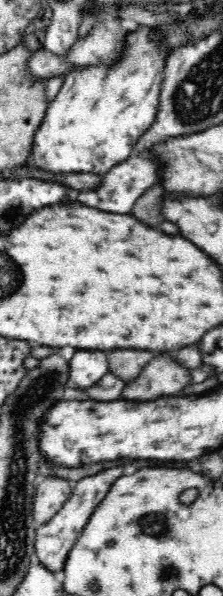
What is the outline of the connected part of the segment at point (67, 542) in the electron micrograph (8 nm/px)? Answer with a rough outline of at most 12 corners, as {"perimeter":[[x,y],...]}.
{"perimeter":[[110,467],[72,486],[70,499],[36,527],[35,551],[61,575],[66,557],[110,485]]}

